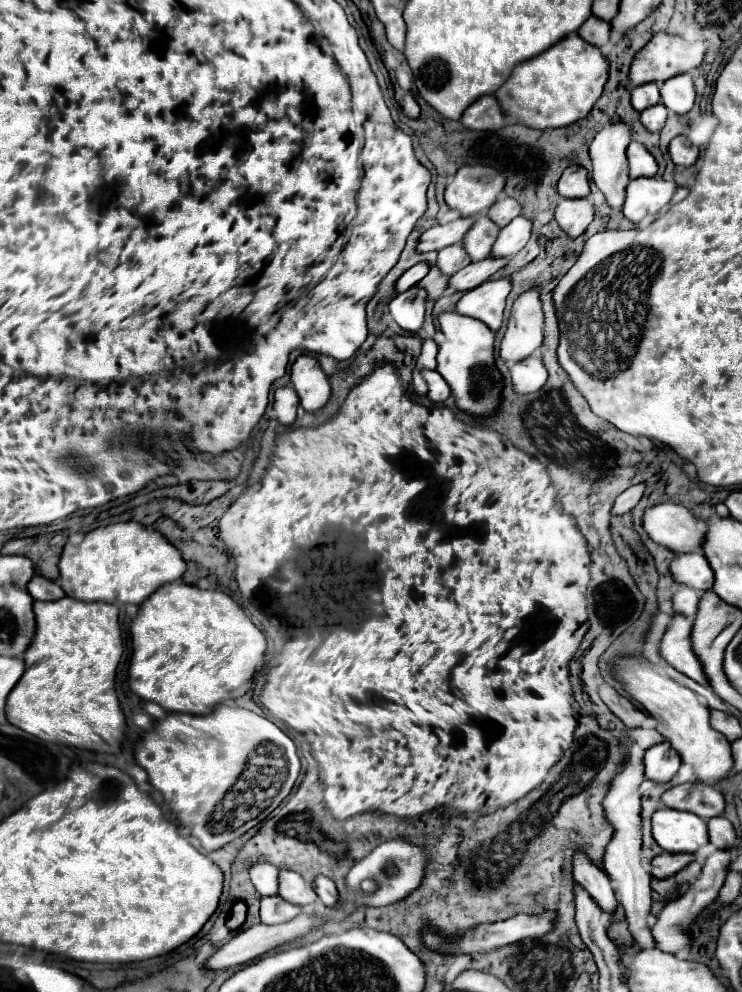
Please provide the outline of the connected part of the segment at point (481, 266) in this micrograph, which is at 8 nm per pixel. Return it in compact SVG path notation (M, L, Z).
M486 257L482 261L470 263L450 277L450 289L452 291L470 291L470 289L478 287L480 283L488 281L506 263L508 263L508 259L500 259L500 257Z

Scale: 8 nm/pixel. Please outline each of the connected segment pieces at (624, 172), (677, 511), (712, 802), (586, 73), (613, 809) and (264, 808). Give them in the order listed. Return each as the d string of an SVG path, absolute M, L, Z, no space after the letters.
M616 123L604 127L590 145L592 179L612 209L622 209L624 205L624 191L630 181L626 161L630 141L630 129L624 123Z
M662 503L646 509L644 529L658 543L674 553L694 553L704 545L704 523L684 505Z
M682 783L682 785L670 787L662 795L662 803L664 807L670 807L670 809L692 811L702 819L724 815L724 809L726 809L724 795L712 785L704 785L704 783Z
M576 33L564 37L538 57L516 65L508 81L496 91L500 105L508 117L518 117L520 123L536 129L564 127L584 119L592 105L602 95L608 79L608 61L594 45L580 41Z
M624 761L622 771L612 779L608 793L602 801L606 821L614 827L614 835L610 843L606 845L606 853L604 853L604 871L612 879L618 903L624 907L626 923L634 937L634 943L640 945L640 949L656 949L656 939L652 937L652 931L648 927L648 915L650 915L650 905L652 905L652 897L650 897L652 877L642 861L642 819L640 819L640 811L642 811L640 797L642 795L638 791L642 781L644 781L644 763Z
M218 705L210 715L184 715L184 713L168 713L166 719L160 719L156 721L156 727L152 731L146 731L142 733L140 737L140 743L136 745L136 751L134 751L134 757L136 757L136 763L146 769L148 773L148 781L154 785L154 789L158 789L162 795L164 795L164 801L168 803L168 807L174 811L174 813L182 813L182 815L188 815L190 819L190 825L192 825L192 835L200 839L202 847L208 849L208 851L216 851L216 849L222 849L224 845L228 845L230 841L242 837L244 833L248 833L250 829L254 829L256 825L260 825L274 809L276 805L280 805L288 793L292 791L298 775L300 775L300 757L296 753L296 745L294 741L276 725L272 723L270 719L266 717L260 717L244 707L238 707L238 705Z

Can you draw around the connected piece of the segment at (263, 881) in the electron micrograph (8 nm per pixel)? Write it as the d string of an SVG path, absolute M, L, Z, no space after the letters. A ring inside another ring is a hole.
M256 863L250 869L250 877L260 895L266 895L266 897L278 895L278 877L280 877L278 867L270 863Z

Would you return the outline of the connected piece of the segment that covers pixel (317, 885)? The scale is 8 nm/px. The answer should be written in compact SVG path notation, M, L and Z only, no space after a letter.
M318 875L312 885L314 885L314 891L318 893L318 897L320 897L320 901L324 905L332 907L338 901L338 891L336 891L336 885L334 885L334 881L330 877Z

